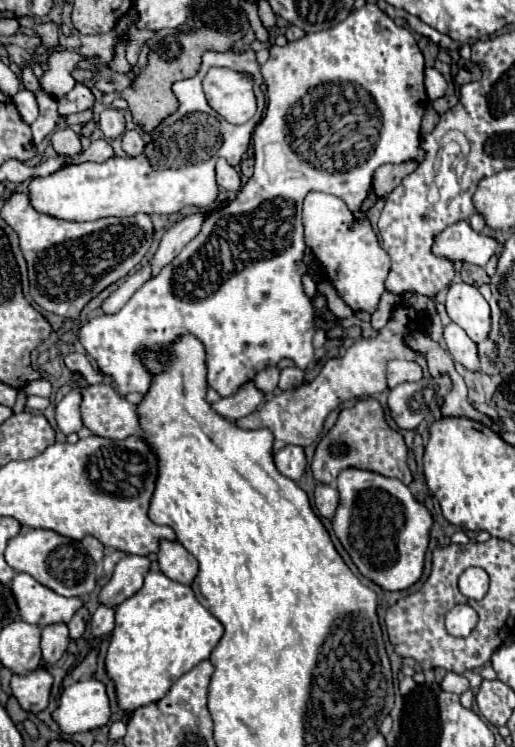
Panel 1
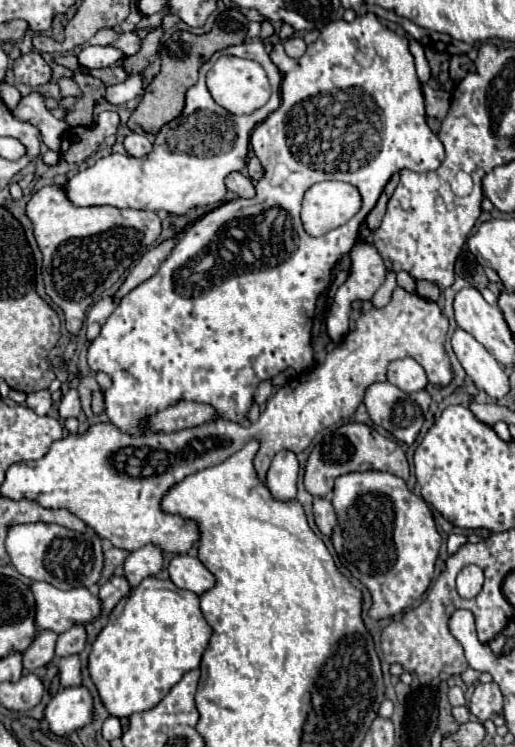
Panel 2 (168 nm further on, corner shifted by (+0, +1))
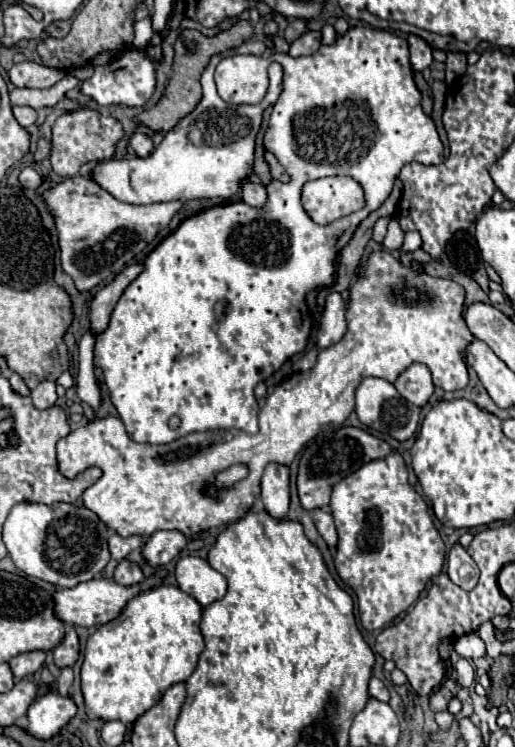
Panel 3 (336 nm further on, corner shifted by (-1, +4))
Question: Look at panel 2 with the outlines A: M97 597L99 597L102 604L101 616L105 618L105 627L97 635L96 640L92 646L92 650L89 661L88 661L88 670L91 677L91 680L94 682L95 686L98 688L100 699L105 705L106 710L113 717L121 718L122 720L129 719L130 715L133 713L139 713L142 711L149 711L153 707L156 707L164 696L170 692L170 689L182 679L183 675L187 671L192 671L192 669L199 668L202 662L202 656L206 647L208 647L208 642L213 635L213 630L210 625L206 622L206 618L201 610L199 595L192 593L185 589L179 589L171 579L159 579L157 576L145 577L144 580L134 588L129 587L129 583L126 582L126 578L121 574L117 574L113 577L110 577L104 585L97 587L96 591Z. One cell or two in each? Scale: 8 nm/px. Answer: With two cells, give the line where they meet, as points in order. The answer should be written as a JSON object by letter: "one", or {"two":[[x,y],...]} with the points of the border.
{"A":{"two":[[131,588],[117,603],[105,618]]}}

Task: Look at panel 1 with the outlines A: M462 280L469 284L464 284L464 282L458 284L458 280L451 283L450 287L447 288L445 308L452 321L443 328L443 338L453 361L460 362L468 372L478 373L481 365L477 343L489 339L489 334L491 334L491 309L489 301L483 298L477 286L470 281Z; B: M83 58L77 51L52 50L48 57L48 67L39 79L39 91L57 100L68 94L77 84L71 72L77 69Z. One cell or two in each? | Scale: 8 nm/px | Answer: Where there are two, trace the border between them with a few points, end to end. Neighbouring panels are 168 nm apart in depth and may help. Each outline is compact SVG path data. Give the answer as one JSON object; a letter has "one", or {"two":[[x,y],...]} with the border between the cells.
{"A":{"two":[[451,322],[456,323],[476,343]]},"B":"one"}

